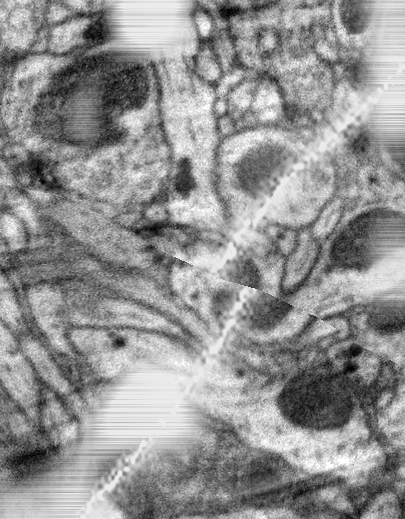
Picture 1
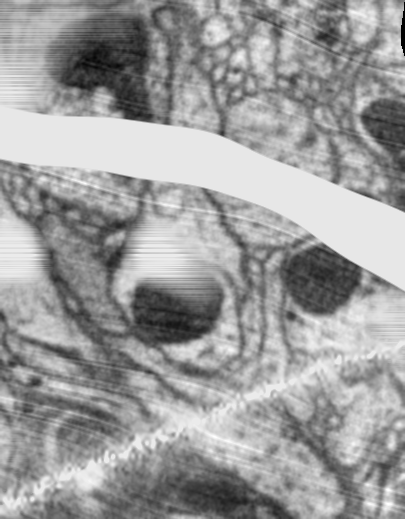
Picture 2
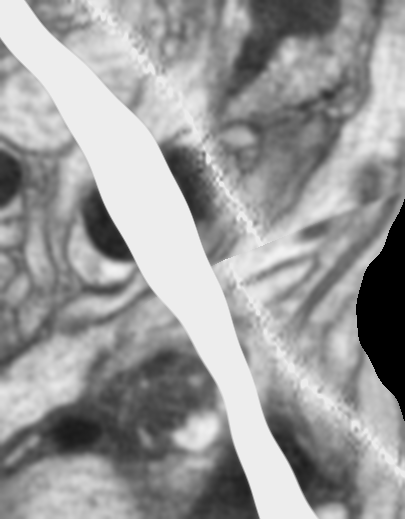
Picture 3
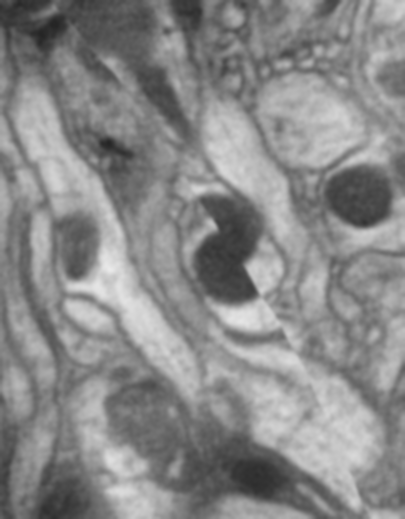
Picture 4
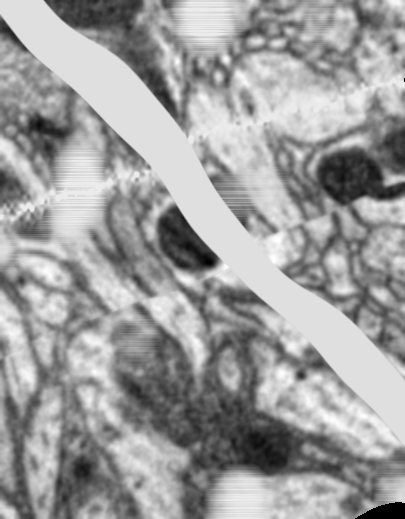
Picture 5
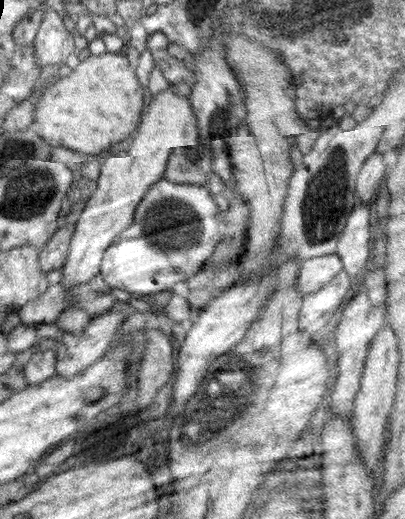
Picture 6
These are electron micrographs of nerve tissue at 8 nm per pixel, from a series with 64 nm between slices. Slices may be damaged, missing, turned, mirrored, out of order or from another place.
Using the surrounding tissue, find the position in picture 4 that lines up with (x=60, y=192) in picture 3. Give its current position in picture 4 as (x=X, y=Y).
(x=286, y=211)

